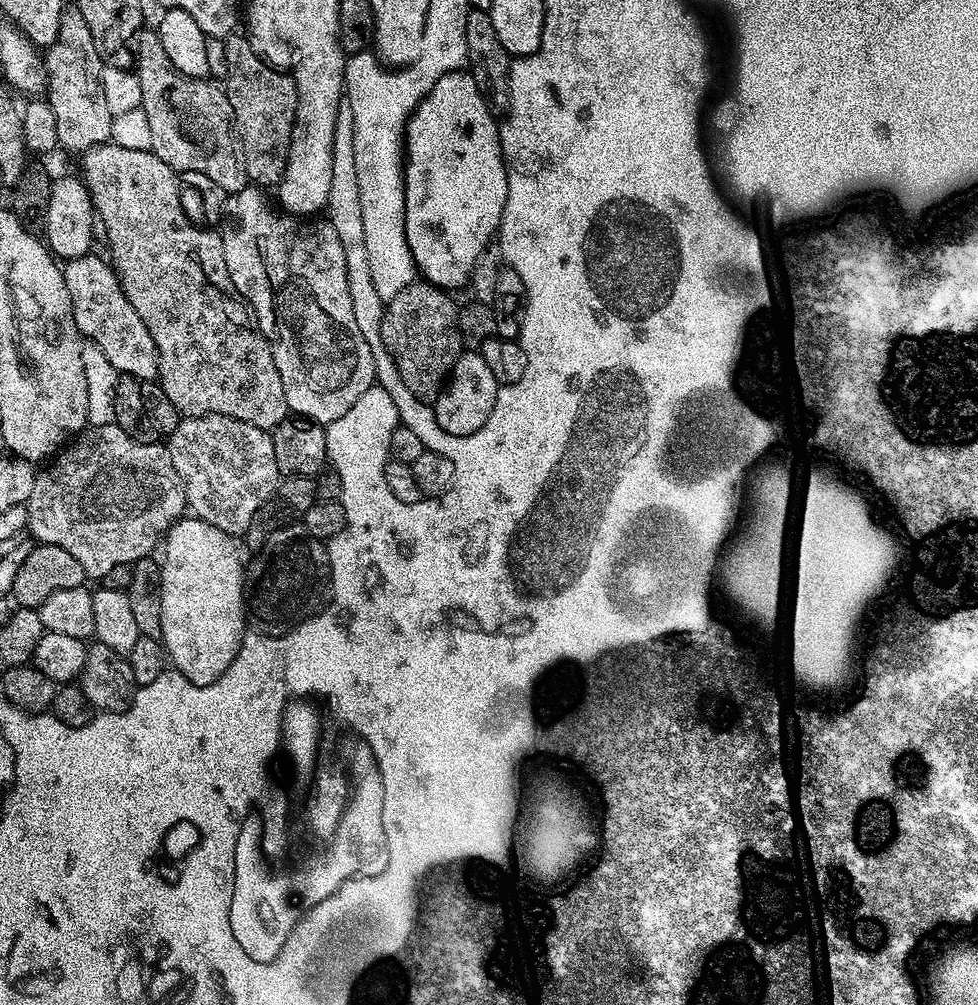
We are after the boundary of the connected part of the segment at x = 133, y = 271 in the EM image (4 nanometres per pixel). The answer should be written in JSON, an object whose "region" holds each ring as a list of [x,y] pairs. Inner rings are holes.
{"region":[[[111,142],[99,144],[90,150],[86,150],[79,157],[80,172],[88,194],[92,200],[92,207],[95,208],[95,215],[98,217],[98,224],[104,227],[104,236],[108,239],[108,252],[110,263],[115,271],[116,277],[120,280],[122,290],[138,310],[138,318],[150,330],[150,338],[154,338],[156,357],[160,363],[158,383],[162,390],[166,390],[166,398],[174,402],[181,417],[202,416],[202,415],[226,415],[230,418],[241,419],[253,426],[274,430],[283,420],[289,419],[290,413],[286,402],[286,393],[282,390],[282,378],[278,378],[278,366],[274,366],[274,358],[270,354],[268,341],[260,333],[250,319],[249,309],[240,295],[240,291],[234,286],[230,278],[230,270],[226,270],[226,256],[222,250],[219,231],[209,230],[207,227],[193,224],[184,213],[184,207],[180,201],[180,181],[178,174],[162,158],[155,156],[151,150],[126,150],[126,146],[118,146]]]}

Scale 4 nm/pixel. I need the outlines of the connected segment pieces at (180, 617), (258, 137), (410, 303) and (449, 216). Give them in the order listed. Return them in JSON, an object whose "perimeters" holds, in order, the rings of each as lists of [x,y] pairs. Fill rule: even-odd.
{"perimeters":[[[[181,518],[173,524],[167,536],[162,541],[164,548],[164,560],[160,564],[160,636],[167,659],[174,663],[175,671],[180,672],[190,683],[206,688],[209,684],[231,669],[232,663],[241,655],[240,639],[244,636],[244,620],[246,621],[246,611],[240,607],[240,564],[236,564],[236,552],[234,542],[228,540],[228,536],[220,536],[216,527],[208,524],[197,524],[193,518]]],[[[233,34],[224,40],[227,75],[222,87],[228,93],[228,105],[232,108],[234,136],[242,149],[242,171],[256,186],[279,185],[284,177],[284,163],[288,160],[288,139],[292,136],[292,123],[296,117],[296,87],[291,75],[269,66],[252,51],[245,37]]],[[[405,283],[391,293],[392,297],[387,297],[380,337],[398,368],[406,390],[417,399],[428,402],[441,391],[454,362],[459,358],[462,337],[456,327],[458,304],[441,287],[419,283]]],[[[461,70],[438,78],[404,125],[404,241],[408,244],[415,271],[420,271],[425,281],[449,289],[460,288],[464,283],[465,287],[473,279],[472,271],[480,255],[499,233],[502,210],[506,206],[508,175],[500,149],[500,124],[492,116],[495,116],[493,109],[482,98],[472,75]]]]}

